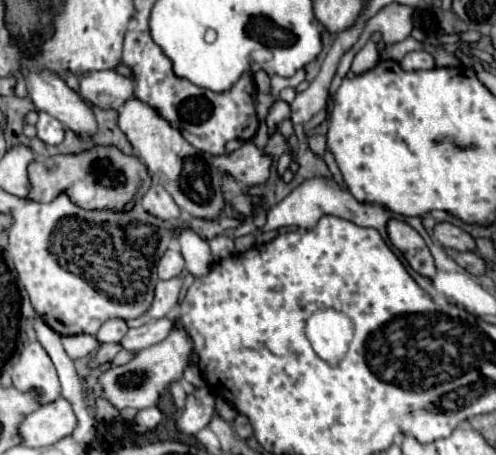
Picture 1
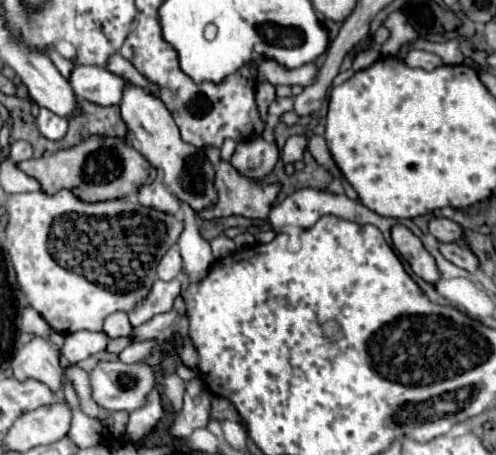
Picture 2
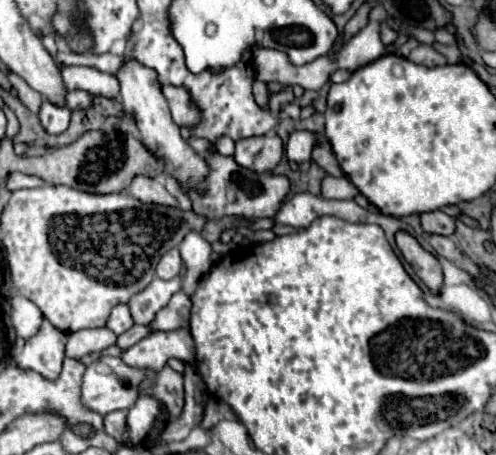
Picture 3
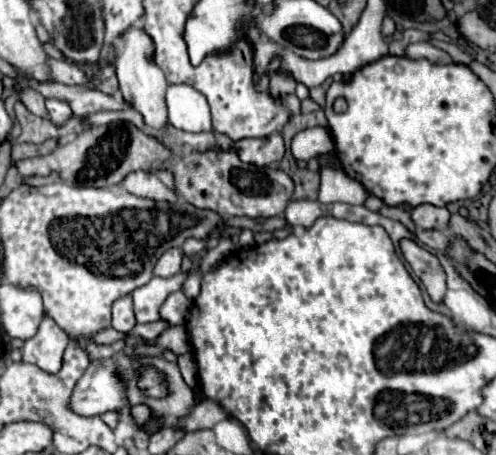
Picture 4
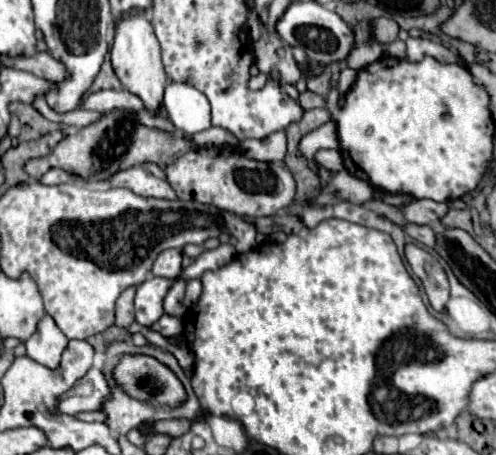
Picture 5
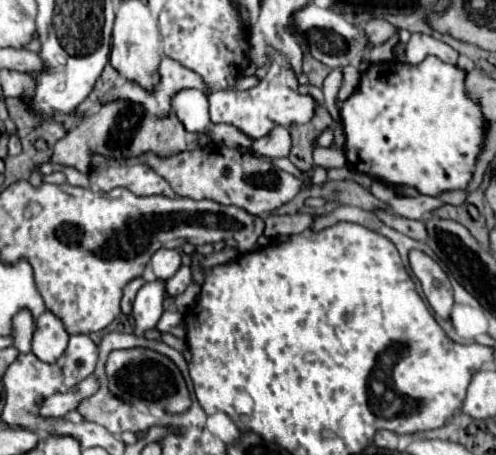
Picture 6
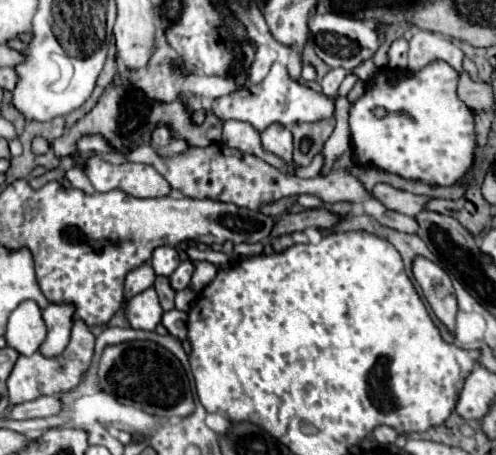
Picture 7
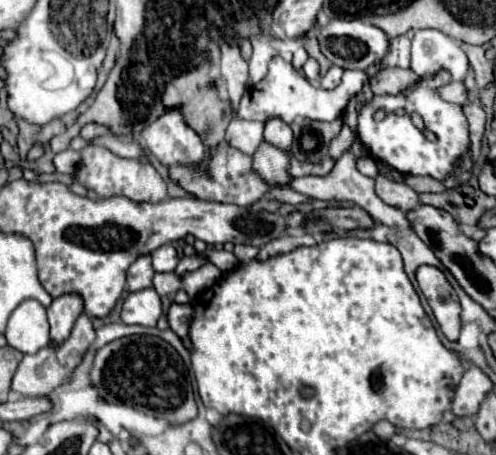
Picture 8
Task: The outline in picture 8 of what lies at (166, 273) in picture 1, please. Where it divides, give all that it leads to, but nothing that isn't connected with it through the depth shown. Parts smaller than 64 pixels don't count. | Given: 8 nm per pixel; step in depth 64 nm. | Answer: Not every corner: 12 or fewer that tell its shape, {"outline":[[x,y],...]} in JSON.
{"outline":[[172,244],[152,252],[156,272],[174,272],[178,254]]}

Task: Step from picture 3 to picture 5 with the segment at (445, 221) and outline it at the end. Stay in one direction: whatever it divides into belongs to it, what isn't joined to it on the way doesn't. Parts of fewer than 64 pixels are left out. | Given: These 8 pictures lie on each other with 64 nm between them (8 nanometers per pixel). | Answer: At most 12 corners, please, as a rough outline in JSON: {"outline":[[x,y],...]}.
{"outline":[[412,200],[402,212],[412,224],[434,226],[448,204]]}

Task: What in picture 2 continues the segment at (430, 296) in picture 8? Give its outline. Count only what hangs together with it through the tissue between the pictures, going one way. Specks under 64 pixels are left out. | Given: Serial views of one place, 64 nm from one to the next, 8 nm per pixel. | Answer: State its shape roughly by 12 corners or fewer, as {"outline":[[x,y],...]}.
{"outline":[[402,224],[392,226],[392,242],[416,276],[440,278],[422,240]]}

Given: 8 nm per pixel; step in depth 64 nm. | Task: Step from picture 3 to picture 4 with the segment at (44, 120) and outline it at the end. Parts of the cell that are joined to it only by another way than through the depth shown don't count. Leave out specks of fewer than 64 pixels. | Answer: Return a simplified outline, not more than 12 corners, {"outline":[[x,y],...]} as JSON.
{"outline":[[46,100],[48,118],[54,126],[64,126],[72,116],[66,102]]}

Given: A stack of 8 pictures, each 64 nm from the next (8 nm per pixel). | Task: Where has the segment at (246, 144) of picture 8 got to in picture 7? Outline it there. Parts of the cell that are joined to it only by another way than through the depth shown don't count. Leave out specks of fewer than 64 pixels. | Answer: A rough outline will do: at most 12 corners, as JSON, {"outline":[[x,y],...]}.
{"outline":[[228,120],[222,140],[268,164],[286,169],[286,163],[265,151],[260,136],[244,122]]}

